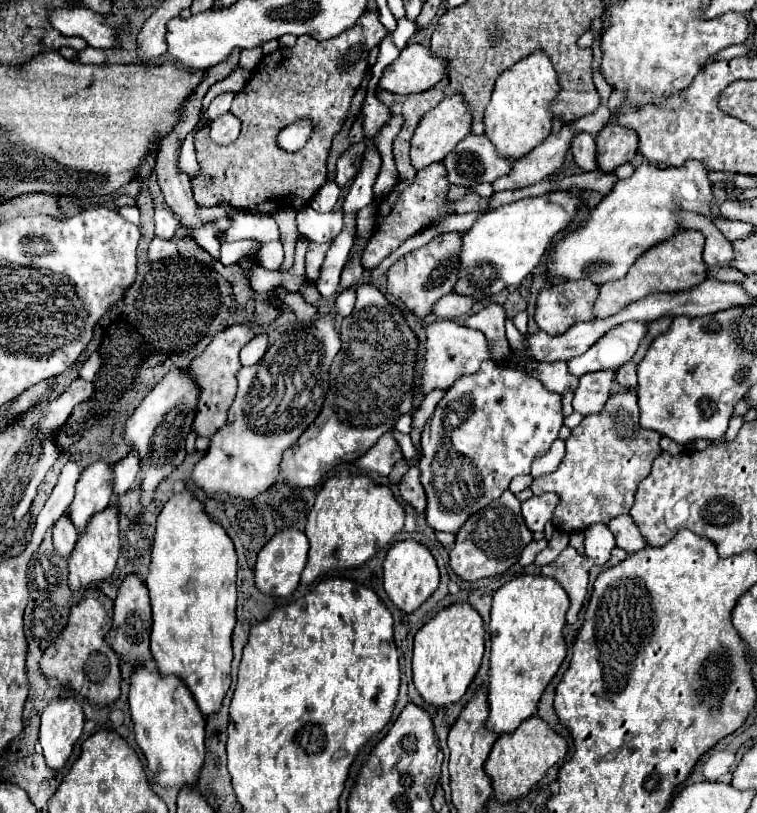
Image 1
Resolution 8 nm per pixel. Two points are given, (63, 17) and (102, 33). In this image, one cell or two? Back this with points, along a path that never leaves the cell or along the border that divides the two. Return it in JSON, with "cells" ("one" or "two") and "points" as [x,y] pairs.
{"cells":"one","points":[[84,20]]}

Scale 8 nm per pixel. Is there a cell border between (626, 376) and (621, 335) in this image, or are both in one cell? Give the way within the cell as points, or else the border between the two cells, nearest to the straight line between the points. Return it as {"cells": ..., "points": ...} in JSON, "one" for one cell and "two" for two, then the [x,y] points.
{"cells":"two","points":[[615,371],[618,371],[628,360],[634,357],[640,342],[647,334],[647,324]]}

